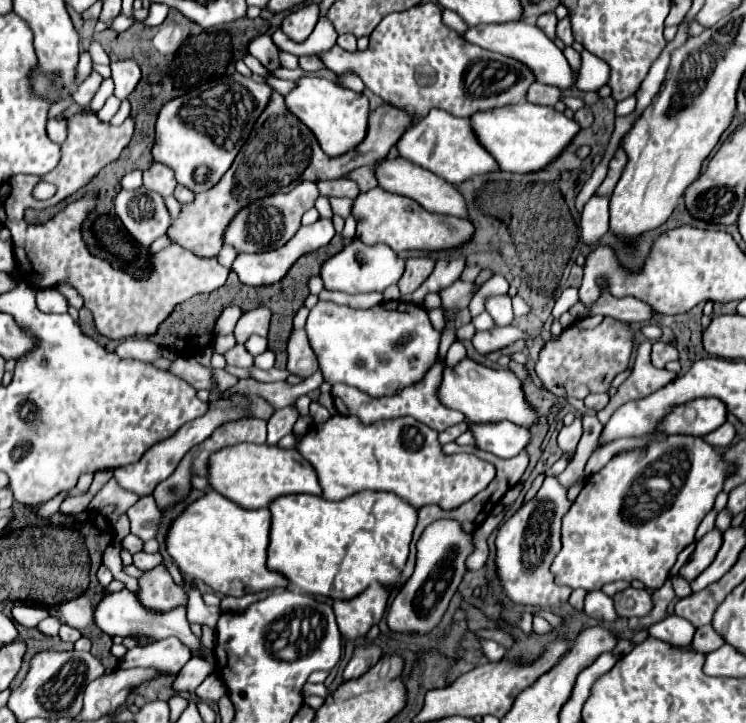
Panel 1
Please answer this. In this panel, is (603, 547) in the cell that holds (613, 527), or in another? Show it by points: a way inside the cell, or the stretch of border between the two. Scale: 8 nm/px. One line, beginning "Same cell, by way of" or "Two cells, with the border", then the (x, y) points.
Same cell, by way of (606, 537)

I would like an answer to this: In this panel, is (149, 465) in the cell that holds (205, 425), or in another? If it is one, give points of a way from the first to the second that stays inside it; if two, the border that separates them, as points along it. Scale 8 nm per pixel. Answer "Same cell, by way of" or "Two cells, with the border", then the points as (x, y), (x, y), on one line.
Same cell, by way of (174, 447)

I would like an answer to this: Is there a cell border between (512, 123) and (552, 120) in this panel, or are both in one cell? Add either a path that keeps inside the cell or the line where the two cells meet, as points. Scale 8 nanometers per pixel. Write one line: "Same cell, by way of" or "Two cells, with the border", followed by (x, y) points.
Same cell, by way of (532, 124)

